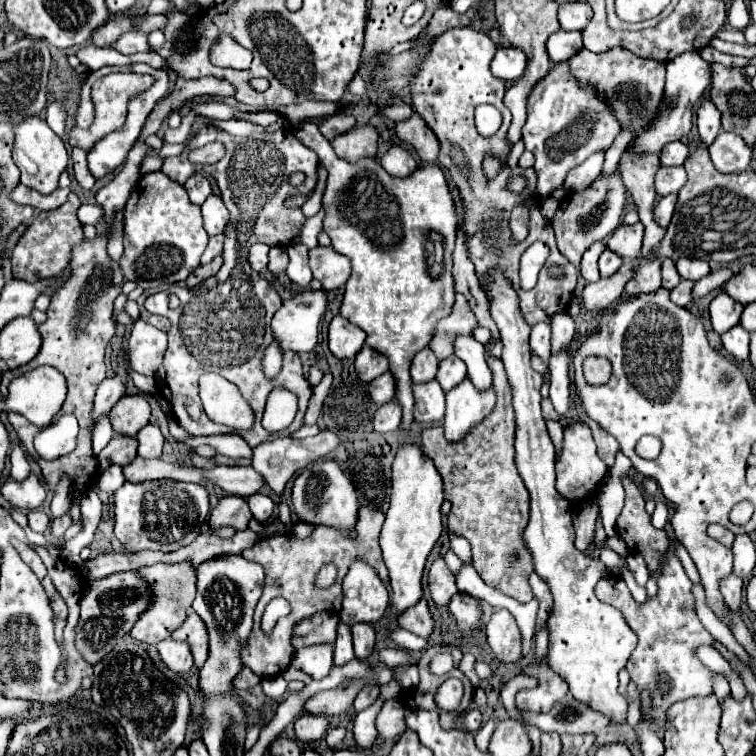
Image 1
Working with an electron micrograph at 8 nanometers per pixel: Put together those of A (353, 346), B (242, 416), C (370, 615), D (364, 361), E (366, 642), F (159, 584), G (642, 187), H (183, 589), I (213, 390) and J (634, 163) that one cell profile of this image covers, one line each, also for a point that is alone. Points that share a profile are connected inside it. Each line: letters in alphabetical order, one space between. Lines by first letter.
A
B I
C
D
E
F H
G J

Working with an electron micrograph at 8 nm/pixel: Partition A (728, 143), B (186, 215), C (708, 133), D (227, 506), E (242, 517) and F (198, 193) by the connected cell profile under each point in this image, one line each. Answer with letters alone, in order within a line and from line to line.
A
B
C
D E
F

